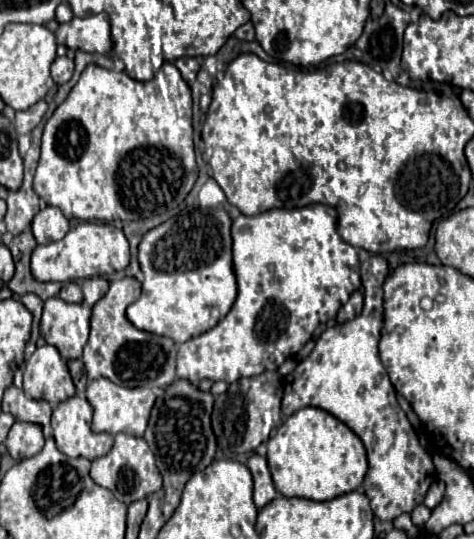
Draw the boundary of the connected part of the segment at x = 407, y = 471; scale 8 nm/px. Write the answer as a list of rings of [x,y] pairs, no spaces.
[[[371,256],[361,264],[361,280],[365,288],[365,306],[363,312],[347,320],[343,324],[337,324],[333,328],[327,328],[319,338],[313,348],[313,352],[295,368],[292,375],[288,375],[286,380],[293,380],[293,384],[286,383],[284,395],[281,402],[281,410],[285,416],[293,414],[299,408],[305,406],[315,406],[321,410],[331,412],[335,418],[345,422],[365,444],[367,448],[367,458],[369,458],[369,470],[365,474],[365,496],[371,502],[371,508],[375,516],[383,522],[393,522],[401,514],[413,512],[419,504],[423,504],[427,490],[431,482],[435,480],[435,466],[425,452],[425,448],[419,444],[417,434],[413,426],[409,424],[405,412],[401,410],[397,402],[397,392],[387,376],[387,370],[381,364],[379,358],[379,340],[381,340],[381,328],[383,328],[383,282],[387,278],[387,260],[383,256]]]

